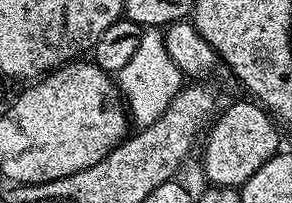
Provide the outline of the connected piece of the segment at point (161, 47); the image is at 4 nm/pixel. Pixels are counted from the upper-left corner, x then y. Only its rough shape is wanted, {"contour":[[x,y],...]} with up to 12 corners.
{"contour":[[146,28],[115,74],[134,126],[158,121],[181,90],[160,28]]}

